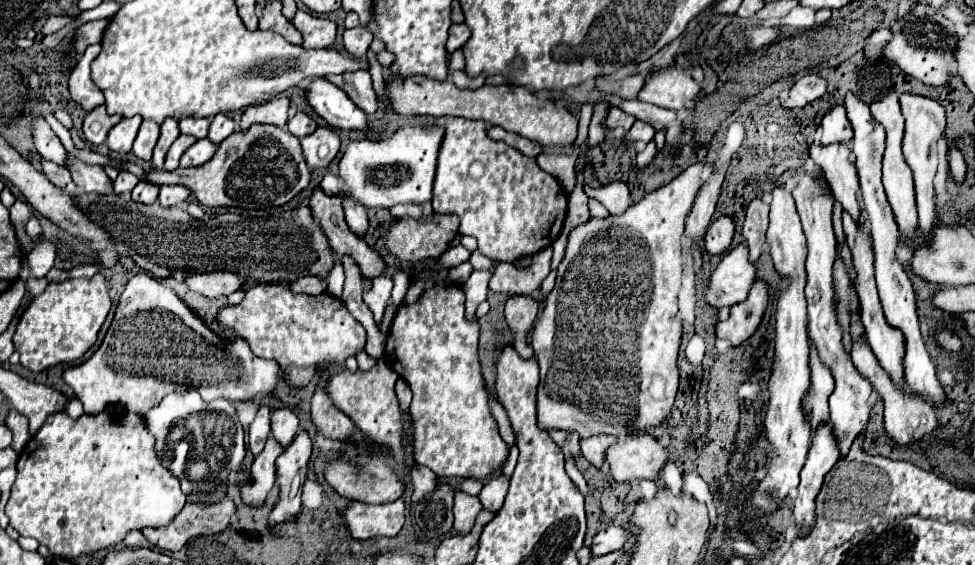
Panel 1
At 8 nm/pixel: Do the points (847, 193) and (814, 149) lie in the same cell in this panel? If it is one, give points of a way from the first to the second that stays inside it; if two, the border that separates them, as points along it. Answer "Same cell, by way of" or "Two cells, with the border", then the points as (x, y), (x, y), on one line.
Same cell, by way of (838, 166)

